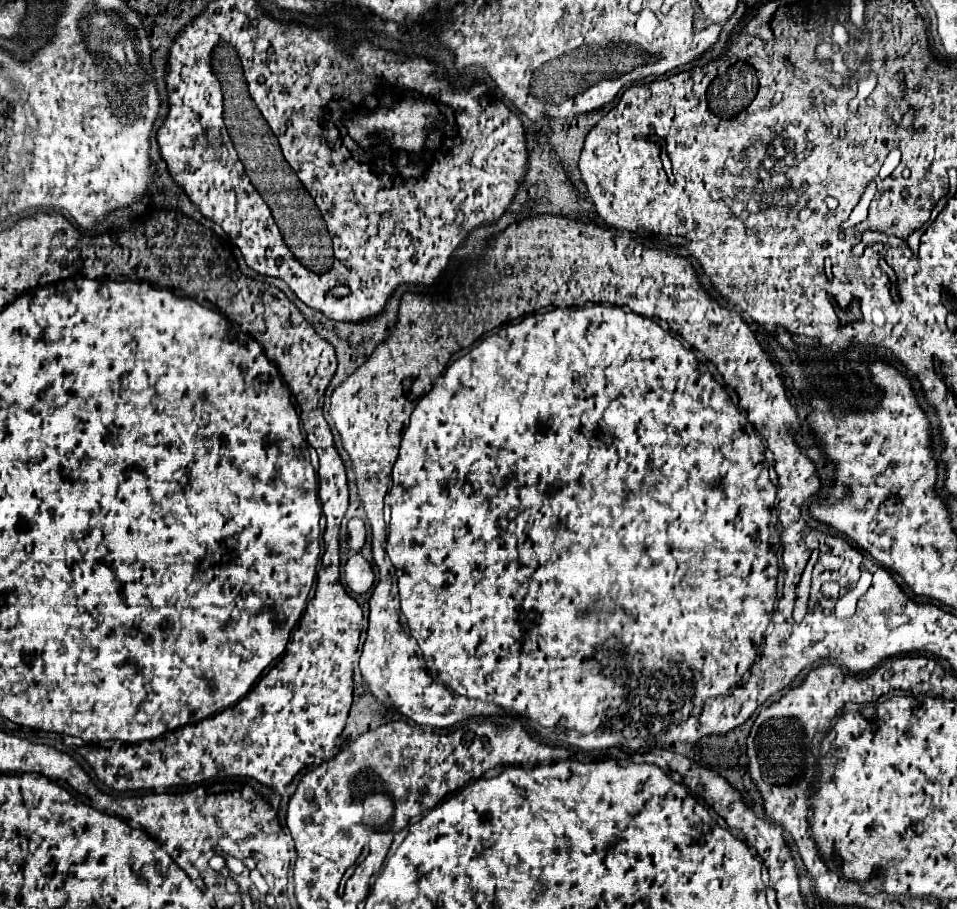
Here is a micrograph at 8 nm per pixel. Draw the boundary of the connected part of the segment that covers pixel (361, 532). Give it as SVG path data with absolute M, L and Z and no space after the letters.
M350 519L348 521L348 547L354 551L360 551L366 543L366 527L362 519Z

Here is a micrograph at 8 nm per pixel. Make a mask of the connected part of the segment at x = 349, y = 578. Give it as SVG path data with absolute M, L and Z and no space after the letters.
M354 553L346 561L344 573L346 573L346 585L352 593L362 595L374 585L374 571L372 571L370 563L360 553Z

